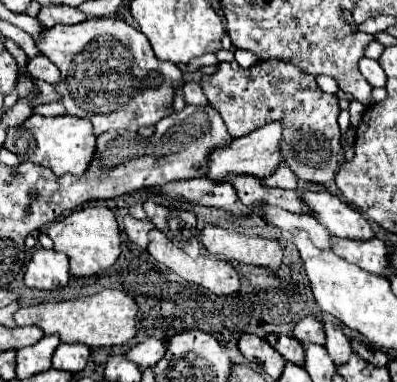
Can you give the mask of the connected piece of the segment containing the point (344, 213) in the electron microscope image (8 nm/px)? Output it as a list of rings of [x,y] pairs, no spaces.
[[[301,191],[301,197],[307,201],[307,205],[315,209],[315,219],[321,221],[327,229],[331,229],[335,237],[369,241],[377,235],[371,221],[339,197],[327,191]]]

